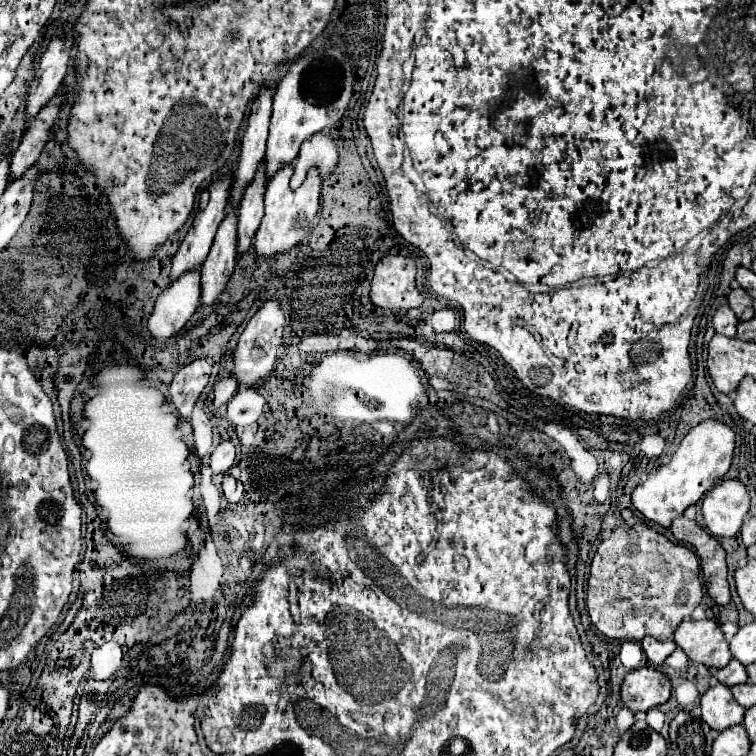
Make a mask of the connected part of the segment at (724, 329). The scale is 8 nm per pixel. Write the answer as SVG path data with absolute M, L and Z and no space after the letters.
M729 304L719 306L717 312L715 312L715 316L713 316L715 332L719 332L719 334L723 334L723 336L729 336L729 338L735 336L735 332L737 332L737 322L739 322L739 320L737 320L737 316L735 316L735 312L731 310Z

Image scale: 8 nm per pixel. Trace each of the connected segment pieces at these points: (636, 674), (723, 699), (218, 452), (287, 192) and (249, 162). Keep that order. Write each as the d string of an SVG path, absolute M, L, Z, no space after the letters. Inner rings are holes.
M653 666L631 670L621 686L623 704L635 714L645 714L649 708L661 706L671 696L671 680L665 672Z
M715 684L701 696L701 710L703 720L717 732L741 724L745 716L745 708L741 708L727 686Z
M221 442L211 452L209 466L211 466L213 474L225 474L233 466L233 460L235 460L235 446L233 446L233 442Z
M285 164L285 168L281 168L281 172L277 172L277 176L273 176L273 180L269 180L269 184L267 184L265 216L257 228L257 234L255 234L257 256L273 256L273 254L289 252L297 244L307 242L307 238L311 236L311 230L313 230L311 224L313 224L313 218L319 208L321 174L317 168L311 168L309 176L305 178L305 182L297 190L291 190L291 186L289 186L291 176L293 176L293 166Z
M261 86L259 96L255 98L251 106L251 114L247 118L247 130L243 134L241 142L241 156L239 166L235 170L235 182L231 188L231 202L239 206L245 186L253 180L255 170L265 156L265 142L269 136L269 116L271 116L271 100L273 100L273 88Z

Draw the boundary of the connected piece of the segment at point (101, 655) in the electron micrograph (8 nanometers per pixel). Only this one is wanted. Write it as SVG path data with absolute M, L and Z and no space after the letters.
M105 642L91 654L91 672L95 680L107 680L121 666L121 646L117 642Z

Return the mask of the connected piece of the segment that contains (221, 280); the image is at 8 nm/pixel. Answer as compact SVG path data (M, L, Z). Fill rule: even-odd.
M237 210L227 212L215 234L211 252L201 266L201 302L215 302L225 290L237 258Z

